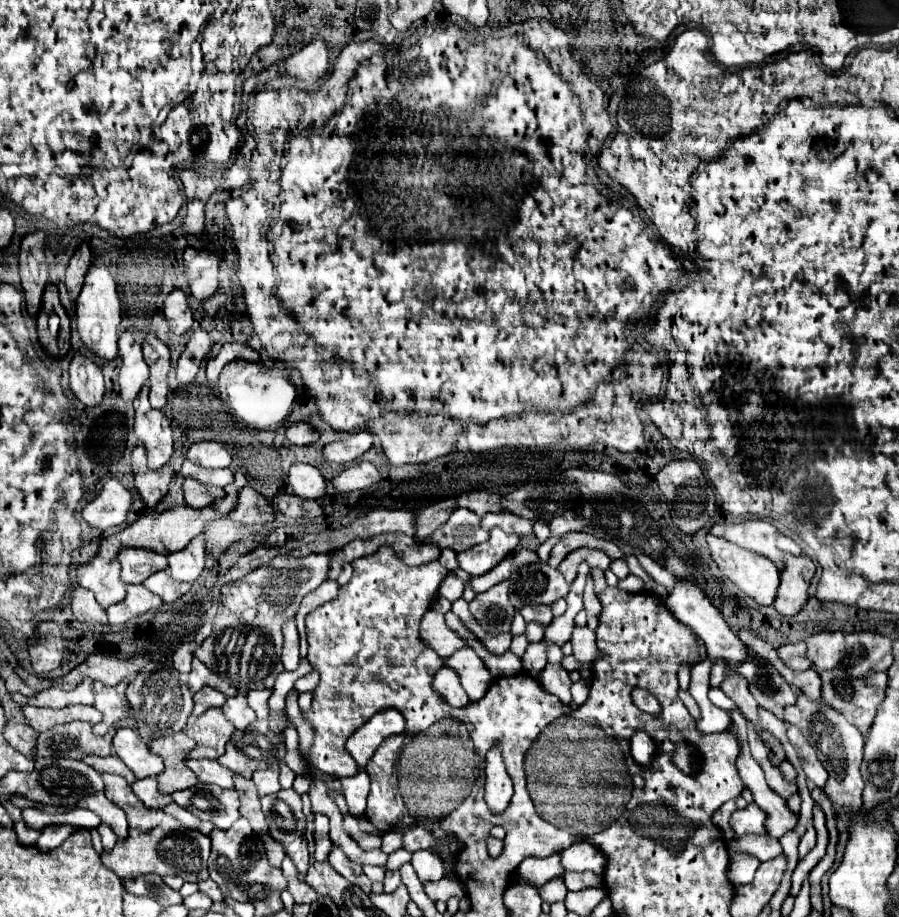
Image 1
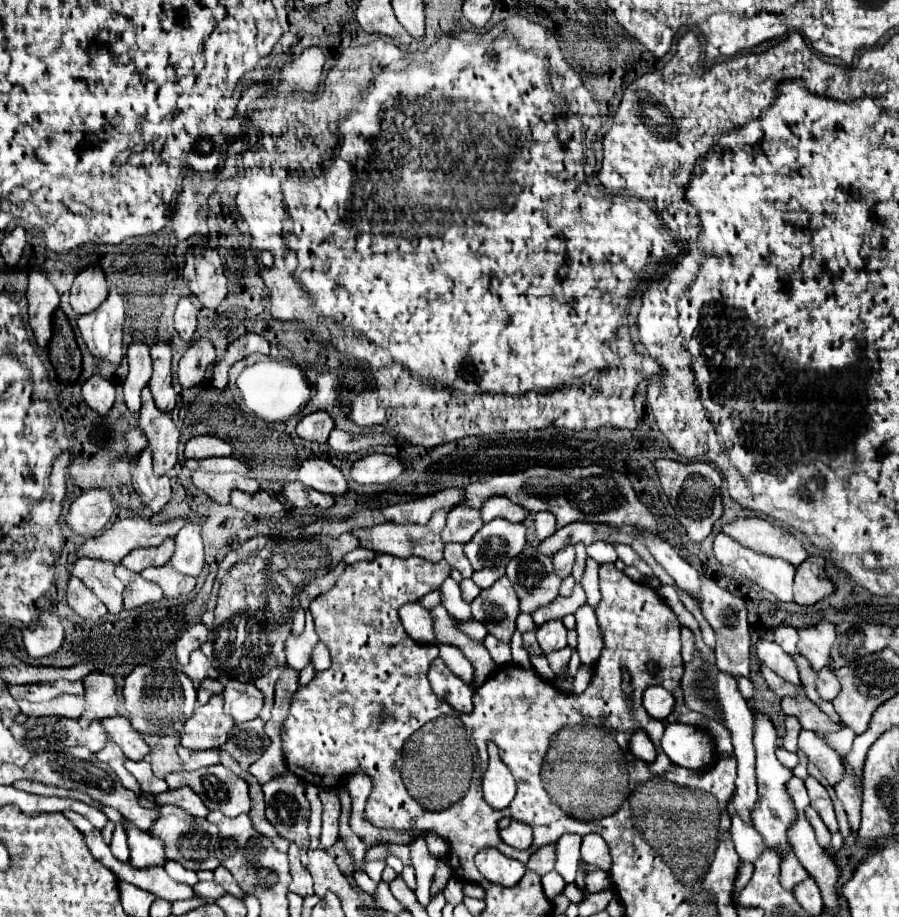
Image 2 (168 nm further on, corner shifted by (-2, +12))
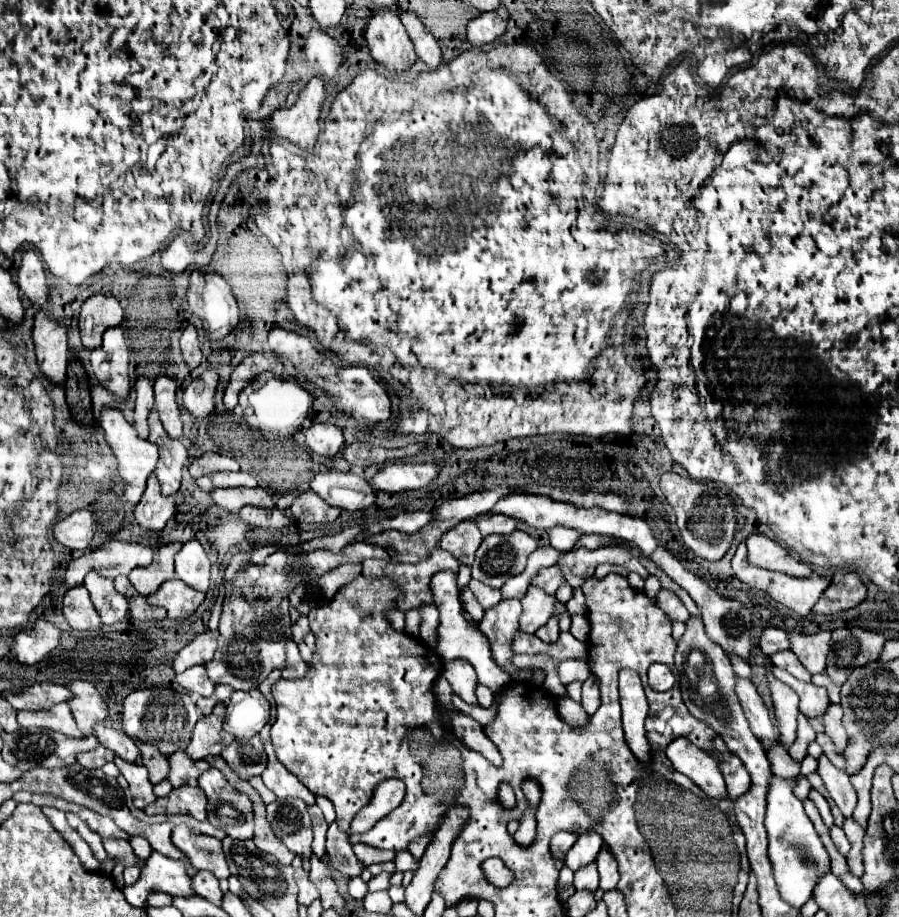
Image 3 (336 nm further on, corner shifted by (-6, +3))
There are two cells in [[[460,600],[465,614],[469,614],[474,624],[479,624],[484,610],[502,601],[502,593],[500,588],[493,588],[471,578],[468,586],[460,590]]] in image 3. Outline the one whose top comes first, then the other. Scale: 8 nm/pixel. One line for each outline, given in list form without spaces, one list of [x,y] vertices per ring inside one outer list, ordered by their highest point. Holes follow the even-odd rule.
[[[471,578],[471,582],[468,583],[468,586],[471,588],[471,591],[473,591],[475,598],[477,598],[483,610],[494,607],[497,603],[502,601],[500,588],[493,588],[473,578]]]
[[[469,586],[460,590],[460,600],[465,614],[469,614],[474,624],[479,624],[481,618],[483,618],[484,610]]]

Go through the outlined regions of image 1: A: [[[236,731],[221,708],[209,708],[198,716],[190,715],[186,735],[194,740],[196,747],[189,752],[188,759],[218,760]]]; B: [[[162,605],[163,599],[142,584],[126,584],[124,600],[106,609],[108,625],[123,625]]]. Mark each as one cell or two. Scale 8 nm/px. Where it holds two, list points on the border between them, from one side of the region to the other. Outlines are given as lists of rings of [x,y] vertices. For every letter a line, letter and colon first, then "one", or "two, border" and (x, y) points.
A: one
B: one

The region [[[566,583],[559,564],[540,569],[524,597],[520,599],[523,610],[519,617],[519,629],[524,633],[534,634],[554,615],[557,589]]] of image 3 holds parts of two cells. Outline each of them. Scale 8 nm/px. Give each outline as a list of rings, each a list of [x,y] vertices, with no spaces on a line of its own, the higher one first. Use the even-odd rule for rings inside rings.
[[[559,564],[540,569],[540,571],[537,572],[537,575],[535,575],[535,578],[530,581],[530,585],[539,586],[540,588],[543,588],[546,593],[550,593],[550,595],[555,594],[563,583],[566,583],[566,579],[563,576]]]
[[[530,585],[520,599],[523,610],[519,617],[519,629],[534,634],[554,615],[557,599],[555,594],[546,593],[543,588]]]

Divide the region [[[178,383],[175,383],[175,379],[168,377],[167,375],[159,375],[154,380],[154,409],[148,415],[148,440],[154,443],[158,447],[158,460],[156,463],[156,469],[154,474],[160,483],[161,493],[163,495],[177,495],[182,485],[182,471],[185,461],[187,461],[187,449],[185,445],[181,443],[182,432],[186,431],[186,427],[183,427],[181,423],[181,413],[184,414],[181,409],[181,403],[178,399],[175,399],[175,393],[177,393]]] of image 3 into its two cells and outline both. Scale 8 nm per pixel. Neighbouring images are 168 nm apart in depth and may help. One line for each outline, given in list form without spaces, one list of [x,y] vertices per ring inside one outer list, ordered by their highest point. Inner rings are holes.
[[[159,375],[154,380],[154,406],[159,412],[159,418],[168,435],[174,438],[181,437],[186,431],[181,423],[181,403],[175,399],[178,383],[167,375]]]
[[[154,409],[148,415],[148,440],[158,447],[158,460],[154,474],[160,483],[163,495],[177,495],[182,485],[182,471],[187,461],[187,449],[176,439],[168,435]]]

